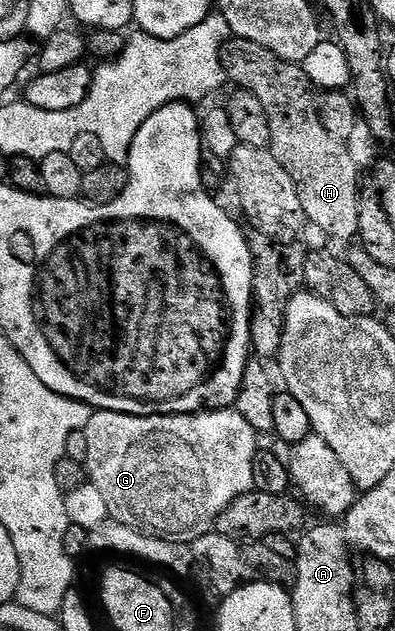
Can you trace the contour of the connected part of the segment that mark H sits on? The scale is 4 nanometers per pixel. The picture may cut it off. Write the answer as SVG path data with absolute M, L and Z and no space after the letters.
M232 36L223 44L219 61L230 84L232 81L242 92L252 93L257 95L257 99L261 99L261 107L265 107L269 119L271 154L277 159L277 163L281 163L281 167L285 167L285 171L289 171L297 195L301 195L301 207L305 211L307 221L339 241L347 241L350 237L351 240L358 238L357 211L361 192L359 169L355 166L354 155L343 146L346 144L340 138L329 135L325 127L321 127L317 97L313 92L311 80L303 73L302 64L283 61L277 55L273 55L273 51L265 51L265 47L257 47L257 43L249 43L249 39L236 36Z

